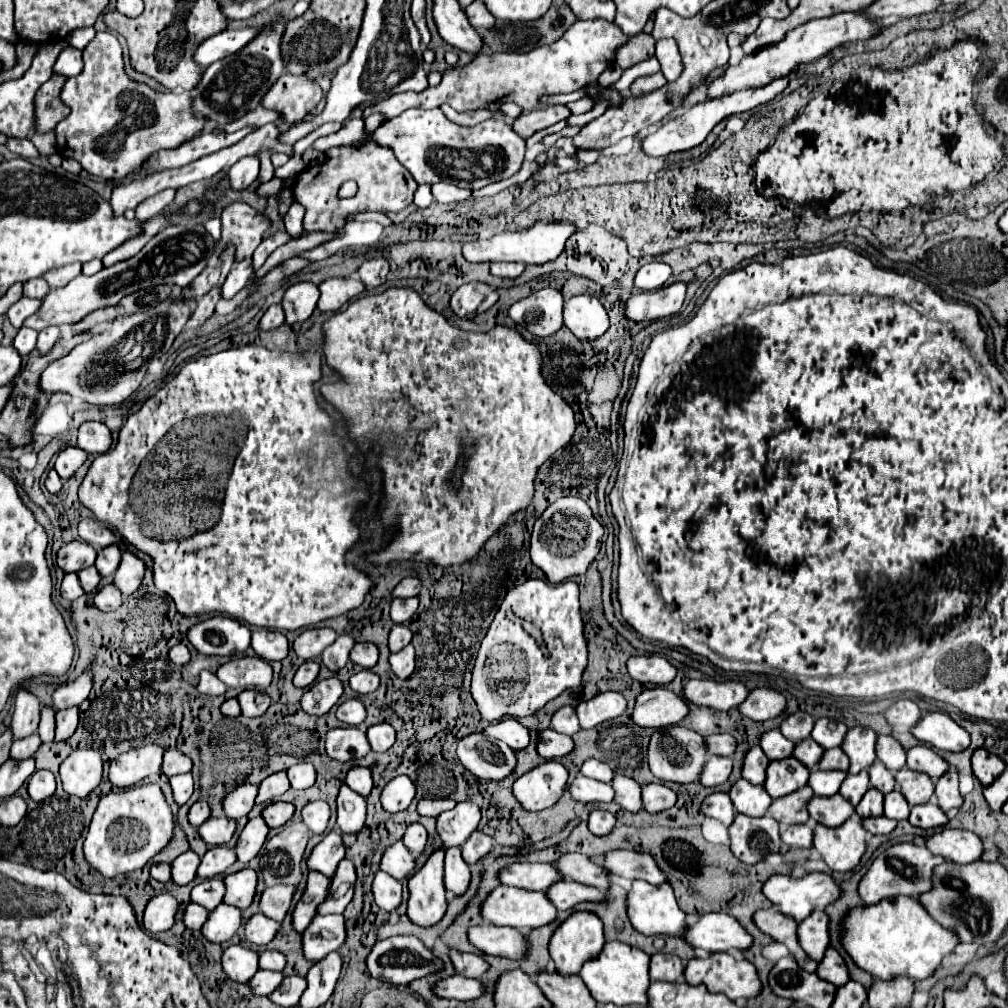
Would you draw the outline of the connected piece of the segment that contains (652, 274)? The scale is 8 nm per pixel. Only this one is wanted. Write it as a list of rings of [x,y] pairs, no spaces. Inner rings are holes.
[[[648,262],[636,274],[636,288],[640,290],[658,290],[672,276],[672,268],[664,262]]]

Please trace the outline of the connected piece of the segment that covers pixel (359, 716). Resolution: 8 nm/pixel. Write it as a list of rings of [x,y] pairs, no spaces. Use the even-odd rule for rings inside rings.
[[[354,698],[354,700],[346,700],[344,704],[338,706],[336,716],[338,716],[338,720],[340,720],[342,724],[346,724],[346,726],[358,726],[358,724],[362,724],[364,718],[366,718],[366,708],[364,708],[364,704],[362,704],[360,700],[356,700],[356,698]]]

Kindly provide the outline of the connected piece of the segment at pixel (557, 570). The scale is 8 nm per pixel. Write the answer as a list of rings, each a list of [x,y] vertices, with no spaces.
[[[564,496],[550,504],[534,524],[530,556],[532,562],[544,570],[546,578],[552,584],[568,580],[572,576],[580,576],[588,570],[590,562],[600,552],[600,540],[604,536],[602,524],[594,518],[590,506],[580,496]]]

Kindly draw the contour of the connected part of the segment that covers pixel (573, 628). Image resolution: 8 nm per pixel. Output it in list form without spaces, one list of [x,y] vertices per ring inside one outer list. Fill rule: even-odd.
[[[528,580],[520,586],[514,586],[506,594],[480,644],[472,670],[472,698],[482,718],[494,722],[508,716],[532,716],[564,690],[578,688],[582,684],[588,648],[578,596],[580,590],[576,582],[552,586],[546,580]],[[500,654],[518,654],[518,658],[526,664],[526,684],[522,684],[522,692],[518,692],[518,700],[514,700],[514,704],[502,704],[502,700],[494,700],[494,694],[498,692],[498,676],[504,676],[508,668],[508,664],[500,662],[512,662],[512,656]]]

